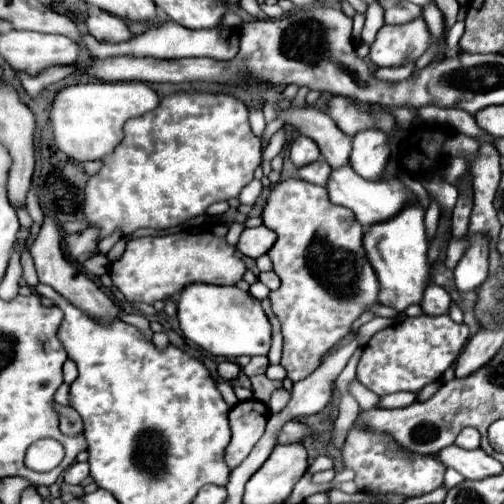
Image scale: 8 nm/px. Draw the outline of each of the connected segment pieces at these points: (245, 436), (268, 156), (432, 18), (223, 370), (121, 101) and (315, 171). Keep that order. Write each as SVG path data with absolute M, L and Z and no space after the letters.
M257 398L239 402L237 406L231 408L229 422L233 438L225 454L229 468L237 468L237 464L241 464L249 456L257 440L263 436L267 418L269 418L269 408Z
M283 128L278 130L273 136L265 149L265 151L262 154L262 161L271 161L273 158L275 158L282 148L284 147L286 143L286 132Z
M429 4L423 8L423 18L425 18L433 38L441 38L443 36L443 14L441 14L441 10L435 4Z
M221 362L219 364L219 376L223 378L223 380L227 380L227 382L231 382L231 380L235 380L237 376L239 376L239 372L241 372L241 368L235 364L235 362Z
M87 82L63 88L51 108L55 144L77 162L101 160L123 140L123 124L159 106L159 94L143 82Z
M317 160L317 162L307 164L307 166L297 170L297 176L301 180L307 180L307 182L317 184L317 186L325 186L329 180L329 174L331 174L331 166L325 160Z

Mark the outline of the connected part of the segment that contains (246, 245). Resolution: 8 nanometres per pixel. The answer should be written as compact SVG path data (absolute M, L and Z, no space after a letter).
M259 226L259 228L245 228L241 238L239 238L239 244L237 244L237 250L247 256L247 254L253 254L249 258L259 258L263 254L269 252L269 248L275 244L277 236L267 228L267 226Z

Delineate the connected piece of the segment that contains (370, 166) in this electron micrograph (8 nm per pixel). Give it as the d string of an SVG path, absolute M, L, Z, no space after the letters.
M367 128L365 132L357 132L353 136L351 150L351 166L353 170L367 178L379 180L385 164L389 162L389 140L385 140L385 132L377 132L377 128Z

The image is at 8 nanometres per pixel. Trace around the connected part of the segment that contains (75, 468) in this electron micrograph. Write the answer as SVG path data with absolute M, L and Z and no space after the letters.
M75 462L65 470L65 482L67 484L81 484L89 476L89 464L87 462Z

